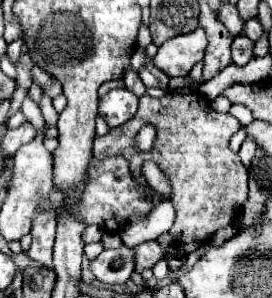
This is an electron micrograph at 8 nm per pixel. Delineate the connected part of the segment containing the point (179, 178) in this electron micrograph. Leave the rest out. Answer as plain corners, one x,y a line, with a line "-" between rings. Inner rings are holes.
169,91
161,99
143,95
139,99
139,109
133,119
113,127
107,135
95,137
93,155
103,161
107,157
125,157
129,161
131,173
139,183
143,193
149,193
153,201
169,201
175,207
175,223
171,227
171,237
175,249
181,253
195,251
197,245
209,241
223,225
231,225
247,201
247,169
239,155
231,151
229,141
241,129
241,123
229,115
215,111
201,93
177,93
-
145,123
155,125
157,139
151,153
137,153
133,149
133,137
137,129
-
143,161
155,161
159,169
171,183
171,193
161,195
153,191
143,177

